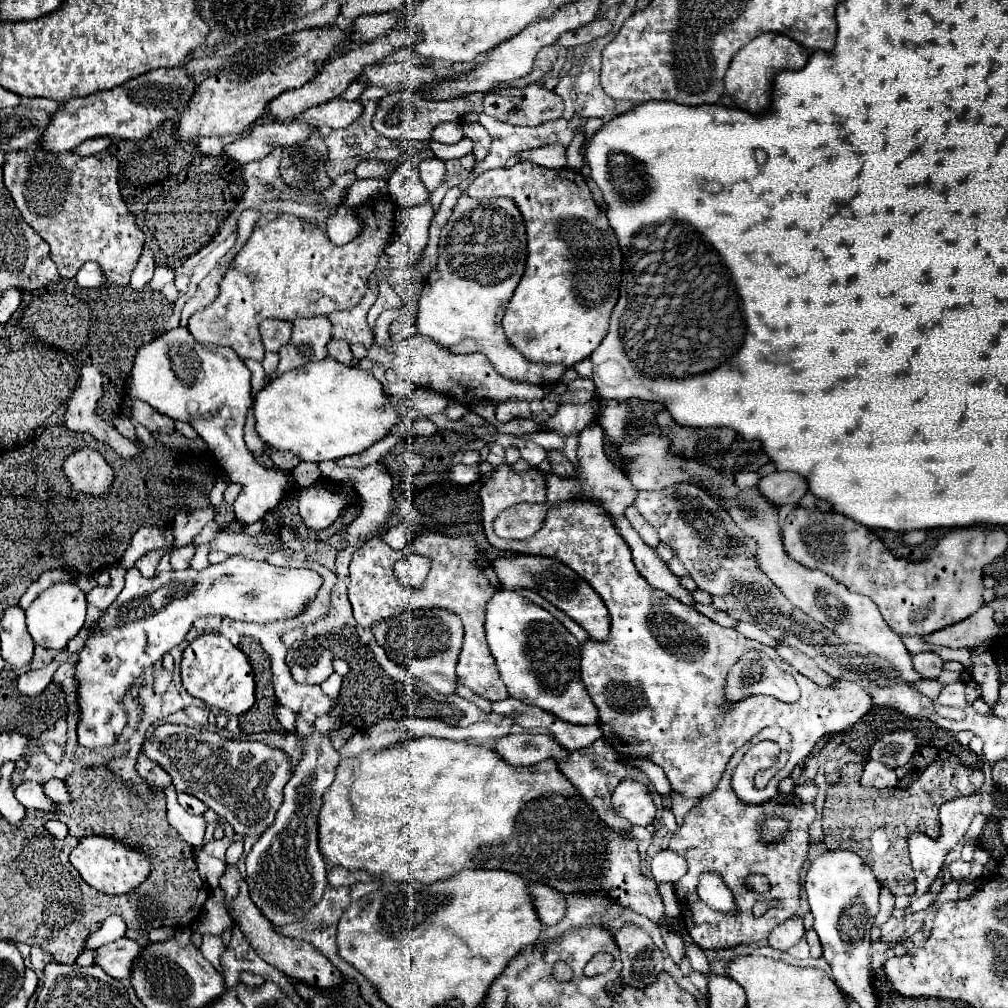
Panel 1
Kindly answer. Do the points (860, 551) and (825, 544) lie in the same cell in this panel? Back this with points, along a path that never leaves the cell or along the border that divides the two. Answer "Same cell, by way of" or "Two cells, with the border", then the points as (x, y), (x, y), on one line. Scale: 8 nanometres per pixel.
Same cell, by way of (833, 557)

